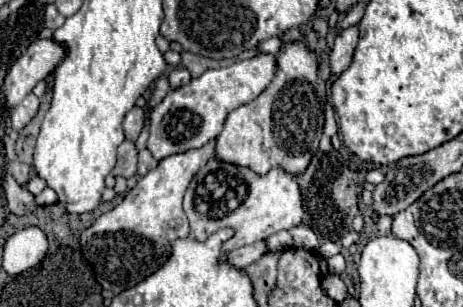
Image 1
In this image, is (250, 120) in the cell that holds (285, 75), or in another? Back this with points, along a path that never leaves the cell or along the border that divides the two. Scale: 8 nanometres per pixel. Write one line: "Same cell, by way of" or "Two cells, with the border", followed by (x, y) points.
Same cell, by way of (268, 102)

